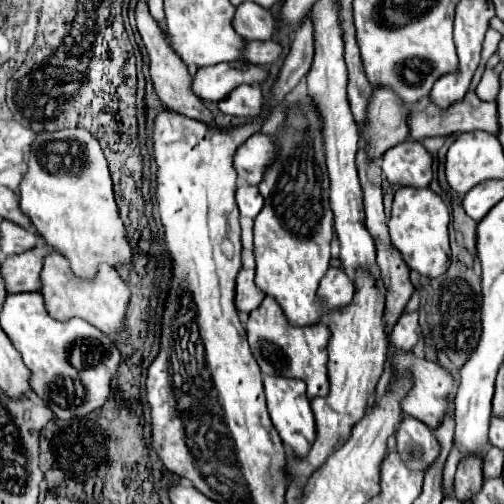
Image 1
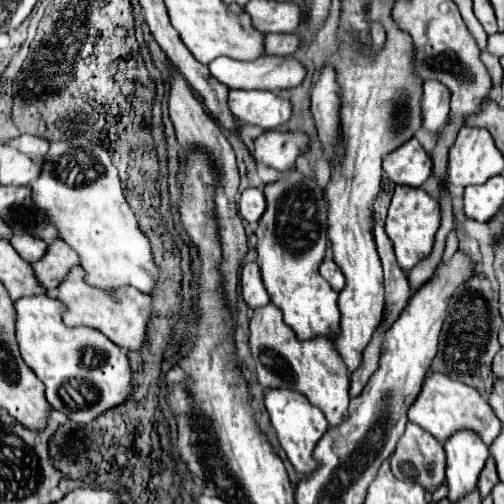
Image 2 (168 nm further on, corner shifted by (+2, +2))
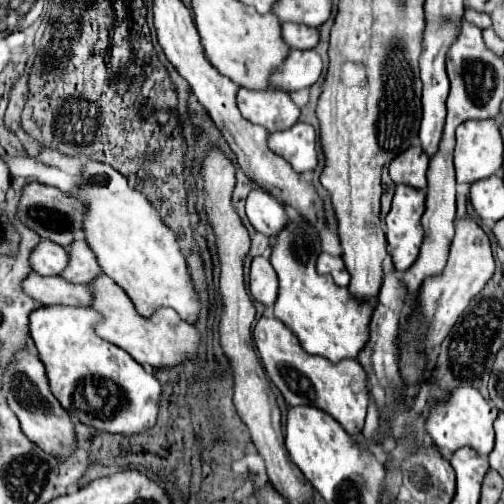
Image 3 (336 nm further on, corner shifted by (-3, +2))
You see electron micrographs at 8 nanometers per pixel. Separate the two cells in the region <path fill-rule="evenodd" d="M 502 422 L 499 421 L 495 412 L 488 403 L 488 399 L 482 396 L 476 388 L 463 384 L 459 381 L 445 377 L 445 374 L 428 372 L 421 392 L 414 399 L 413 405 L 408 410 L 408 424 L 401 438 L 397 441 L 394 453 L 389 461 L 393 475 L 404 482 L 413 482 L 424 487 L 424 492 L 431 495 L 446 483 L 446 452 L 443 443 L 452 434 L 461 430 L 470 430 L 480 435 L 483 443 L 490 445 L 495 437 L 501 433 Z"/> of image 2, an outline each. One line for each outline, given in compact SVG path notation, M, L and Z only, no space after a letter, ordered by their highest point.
M428 372L426 375L421 392L417 399L414 399L413 405L409 407L408 422L417 424L442 443L458 431L470 430L480 435L483 443L490 445L501 433L502 428L502 422L493 412L488 399L476 388L445 377L445 374L438 372Z
M412 422L406 425L405 433L397 441L389 461L396 478L404 482L420 484L427 495L431 495L435 490L440 489L443 483L446 483L446 452L443 443Z

